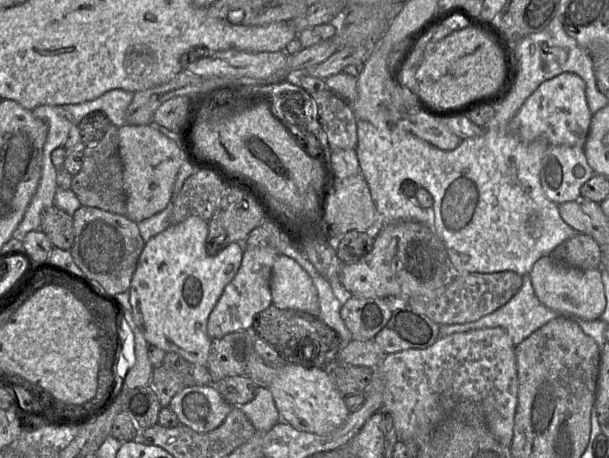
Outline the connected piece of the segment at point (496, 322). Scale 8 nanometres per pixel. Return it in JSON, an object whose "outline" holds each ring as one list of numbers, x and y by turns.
{"outline":[[525,275,519,291,502,307,494,312,483,316,482,318,466,323,453,325,440,325,439,338,454,334,468,332,471,330,478,330,484,328,500,327,503,328,510,337,513,344,516,346,525,340,530,334,538,330,552,319,556,318,558,314,547,307,545,307,536,297,530,275]]}

